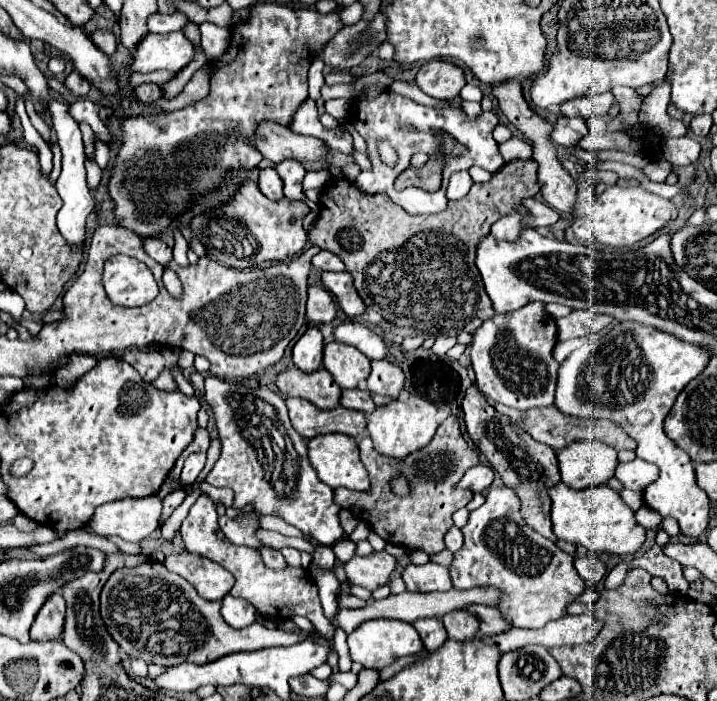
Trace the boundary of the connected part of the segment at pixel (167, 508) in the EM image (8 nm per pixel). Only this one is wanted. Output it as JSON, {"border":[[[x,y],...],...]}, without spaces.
{"border":[[[177,486],[173,492],[169,492],[165,498],[163,498],[163,514],[161,514],[161,518],[159,518],[159,524],[163,524],[169,516],[171,516],[171,512],[181,504],[185,500],[185,492]]]}

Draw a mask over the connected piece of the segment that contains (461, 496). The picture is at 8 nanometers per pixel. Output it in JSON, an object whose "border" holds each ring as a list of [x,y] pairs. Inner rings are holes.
{"border":[[[449,416],[437,430],[433,442],[425,450],[419,450],[419,454],[411,454],[409,458],[401,462],[393,462],[391,458],[385,458],[373,450],[373,442],[369,436],[365,436],[359,442],[361,450],[361,462],[367,468],[371,476],[371,488],[365,492],[349,490],[349,488],[335,488],[335,502],[351,510],[357,518],[371,524],[371,528],[389,544],[399,546],[415,546],[427,554],[435,554],[445,550],[445,534],[453,526],[453,512],[467,506],[467,502],[473,498],[471,490],[455,488],[455,482],[461,480],[465,470],[479,464],[479,454],[465,442],[459,424],[453,416]],[[393,474],[403,474],[411,482],[411,496],[397,498],[389,490],[389,478]]]}

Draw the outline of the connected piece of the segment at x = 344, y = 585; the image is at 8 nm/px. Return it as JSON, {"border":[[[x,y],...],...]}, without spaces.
{"border":[[[348,581],[341,582],[340,591],[337,594],[336,600],[340,608],[356,609],[366,605],[365,601],[362,601],[351,593]]]}

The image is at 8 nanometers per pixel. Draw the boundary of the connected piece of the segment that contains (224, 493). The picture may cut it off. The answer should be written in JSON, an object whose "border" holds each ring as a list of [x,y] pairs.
{"border":[[[207,480],[199,482],[199,490],[205,492],[205,494],[209,494],[213,500],[223,500],[225,506],[231,506],[231,500],[233,500],[231,490],[227,490],[227,488],[215,488],[215,486],[211,486]]]}

